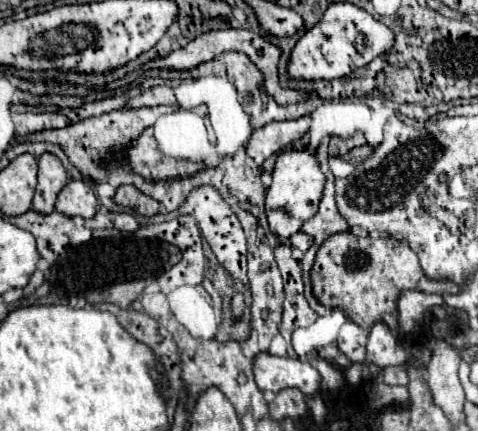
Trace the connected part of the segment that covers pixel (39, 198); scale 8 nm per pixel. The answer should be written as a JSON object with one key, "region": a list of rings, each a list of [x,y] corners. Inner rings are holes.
{"region":[[[50,153],[42,155],[38,159],[38,187],[34,195],[34,211],[44,215],[52,213],[56,197],[66,183],[66,169],[62,167],[62,163]]]}

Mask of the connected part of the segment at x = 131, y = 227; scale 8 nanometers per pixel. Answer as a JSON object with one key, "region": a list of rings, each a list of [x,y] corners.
{"region":[[[118,213],[118,215],[112,217],[112,221],[114,221],[116,229],[126,231],[126,233],[134,233],[138,229],[138,221],[130,213]]]}

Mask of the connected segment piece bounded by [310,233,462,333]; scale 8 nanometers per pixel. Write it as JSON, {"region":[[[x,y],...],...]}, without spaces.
{"region":[[[336,233],[328,241],[324,241],[324,245],[316,253],[310,277],[312,293],[320,305],[328,309],[342,309],[344,315],[362,329],[370,329],[374,323],[386,323],[394,333],[398,333],[396,305],[402,291],[414,289],[444,295],[456,295],[462,291],[462,287],[454,281],[428,279],[418,263],[416,253],[406,241],[398,241],[392,237],[356,237],[352,233]]]}

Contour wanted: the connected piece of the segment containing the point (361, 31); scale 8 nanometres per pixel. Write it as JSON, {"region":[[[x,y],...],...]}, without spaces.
{"region":[[[332,3],[322,19],[310,27],[294,45],[286,75],[290,79],[318,81],[318,79],[338,79],[352,73],[358,67],[368,65],[374,57],[386,53],[392,47],[394,33],[384,23],[376,21],[364,9],[352,3]]]}

